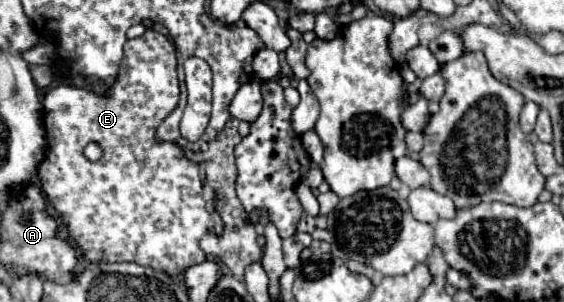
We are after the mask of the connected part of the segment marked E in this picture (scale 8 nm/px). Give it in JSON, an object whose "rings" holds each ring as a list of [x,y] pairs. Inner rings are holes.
{"rings":[[[148,29],[142,37],[126,41],[120,75],[114,87],[108,89],[108,97],[64,83],[46,93],[44,125],[48,157],[38,167],[40,183],[50,205],[68,225],[70,237],[84,249],[84,255],[90,261],[132,261],[174,277],[190,265],[206,261],[206,255],[200,249],[200,237],[204,231],[212,231],[216,235],[222,233],[218,213],[204,199],[204,179],[200,175],[200,167],[188,161],[176,143],[158,143],[154,139],[162,119],[168,117],[178,105],[178,97],[180,91],[174,47],[162,33],[152,29]],[[90,141],[98,143],[104,151],[98,161],[88,161],[82,155],[82,149]]]}

